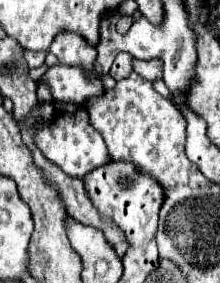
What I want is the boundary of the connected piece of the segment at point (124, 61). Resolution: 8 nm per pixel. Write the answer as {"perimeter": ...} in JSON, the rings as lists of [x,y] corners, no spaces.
{"perimeter":[[[120,52],[110,68],[110,74],[114,80],[122,80],[132,72],[132,56],[128,52]]]}

